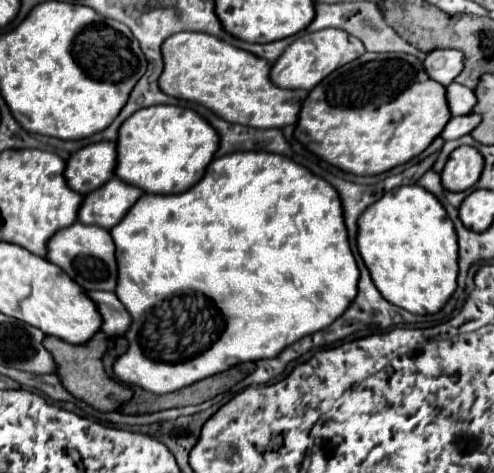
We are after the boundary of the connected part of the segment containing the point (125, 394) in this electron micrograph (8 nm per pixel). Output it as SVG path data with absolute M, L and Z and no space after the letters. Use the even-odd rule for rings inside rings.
M99 331L99 333L97 333L87 345L83 345L83 347L81 347L81 345L69 345L67 341L61 341L61 339L57 339L57 337L47 337L47 339L45 339L45 347L53 353L53 359L55 359L57 365L59 365L59 373L57 373L57 375L61 377L65 389L67 389L73 397L77 397L77 399L85 401L87 405L95 407L97 411L107 411L107 413L121 411L121 407L133 397L131 387L121 385L121 383L117 383L115 379L107 377L105 369L103 369L101 357L103 357L103 353L105 353L105 333Z

